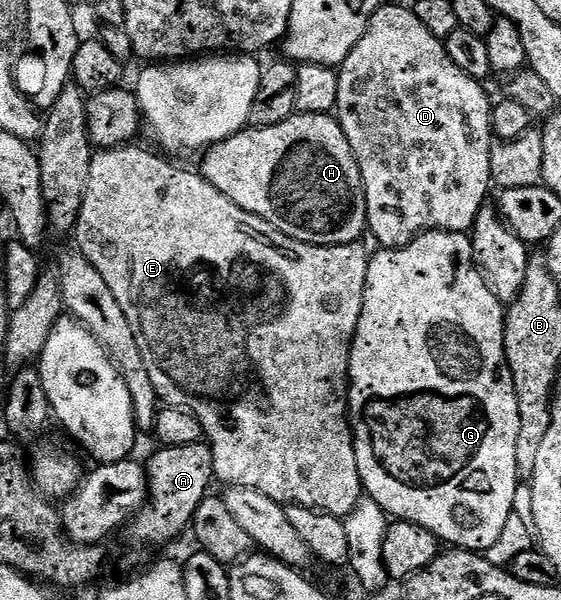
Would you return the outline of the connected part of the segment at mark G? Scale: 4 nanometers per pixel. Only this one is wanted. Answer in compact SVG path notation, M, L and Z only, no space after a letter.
M426 231L410 245L380 249L377 252L368 261L362 317L358 321L348 362L348 413L352 437L356 441L360 481L364 484L367 498L375 501L393 520L418 525L453 548L485 553L501 536L507 518L513 513L514 495L518 486L516 450L520 418L514 377L504 352L505 304L492 292L484 272L477 267L472 254L472 241L467 234L459 231Z

